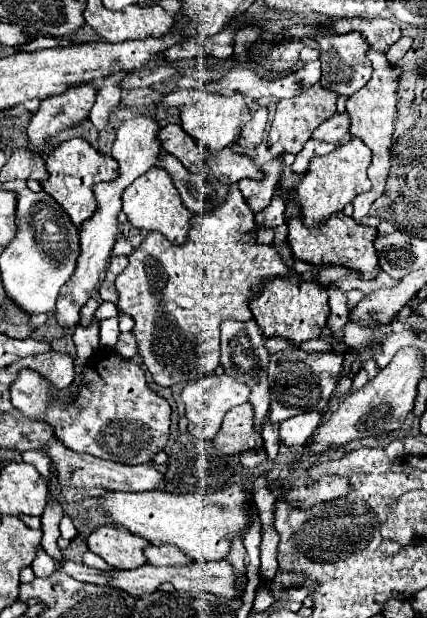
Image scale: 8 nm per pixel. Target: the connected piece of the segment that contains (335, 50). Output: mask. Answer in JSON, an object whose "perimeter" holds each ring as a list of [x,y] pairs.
{"perimeter":[[[305,20],[301,22],[301,36],[311,38],[319,44],[319,60],[323,64],[323,76],[319,84],[323,88],[329,88],[333,92],[339,92],[339,96],[351,96],[357,90],[361,90],[369,78],[371,78],[371,64],[365,60],[365,52],[369,50],[369,44],[363,40],[361,34],[357,32],[347,32],[347,34],[333,34],[327,30],[321,20]]]}

